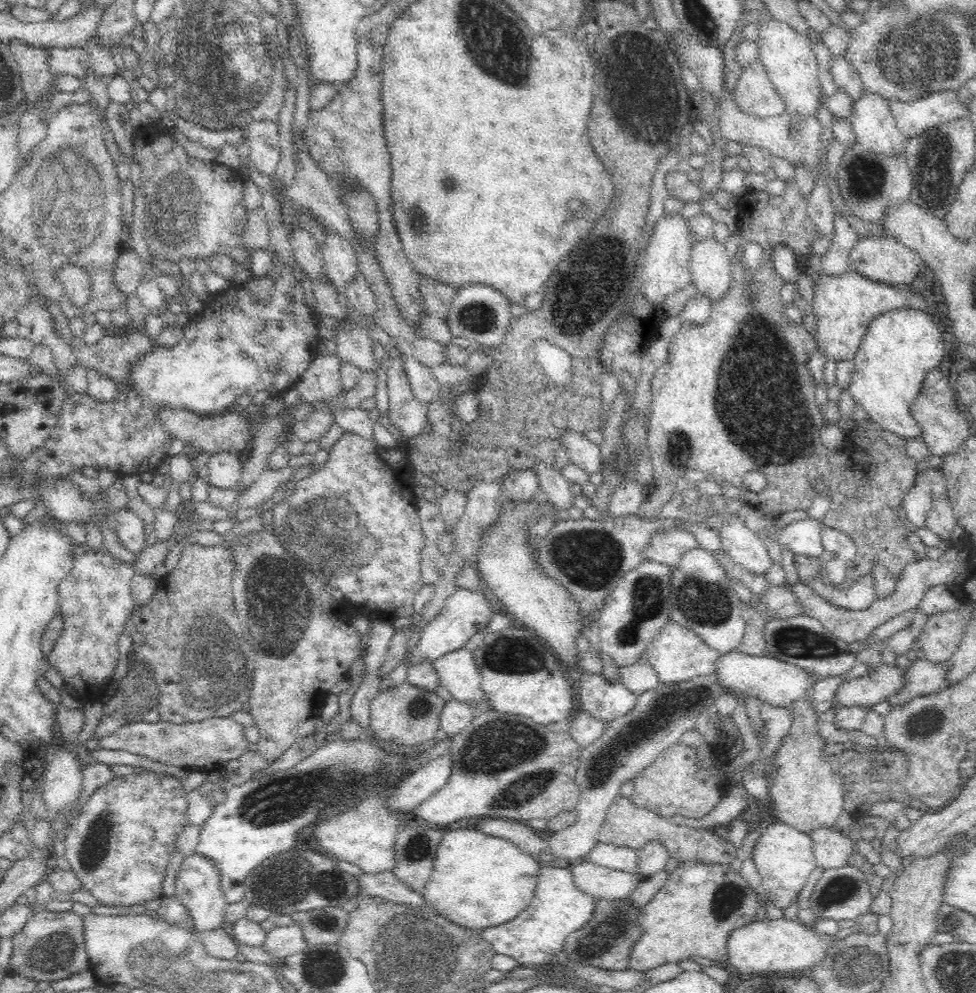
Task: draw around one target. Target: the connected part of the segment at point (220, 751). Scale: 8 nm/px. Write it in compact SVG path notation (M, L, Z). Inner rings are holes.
M212 717L184 724L172 724L162 720L148 723L143 720L121 726L115 732L102 736L98 743L99 748L126 750L162 764L205 773L224 768L227 762L244 756L249 750L244 727L231 717Z

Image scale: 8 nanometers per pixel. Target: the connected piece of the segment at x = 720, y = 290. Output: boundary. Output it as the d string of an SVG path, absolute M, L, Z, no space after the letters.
M712 237L695 244L689 262L695 296L704 296L714 303L726 295L733 275L730 258L725 245Z

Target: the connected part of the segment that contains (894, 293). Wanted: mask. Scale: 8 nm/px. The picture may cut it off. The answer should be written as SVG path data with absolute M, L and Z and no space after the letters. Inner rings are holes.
M848 271L840 278L815 278L814 299L811 308L807 307L809 316L818 317L818 350L824 351L828 359L836 362L854 362L862 340L870 324L894 310L922 310L928 308L922 294L914 290L899 290L893 286L881 284L864 277L858 271Z

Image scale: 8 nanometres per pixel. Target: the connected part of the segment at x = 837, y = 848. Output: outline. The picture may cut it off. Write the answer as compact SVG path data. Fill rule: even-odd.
M818 830L812 834L811 840L817 866L822 868L823 872L847 867L852 856L855 857L854 840L837 830Z

